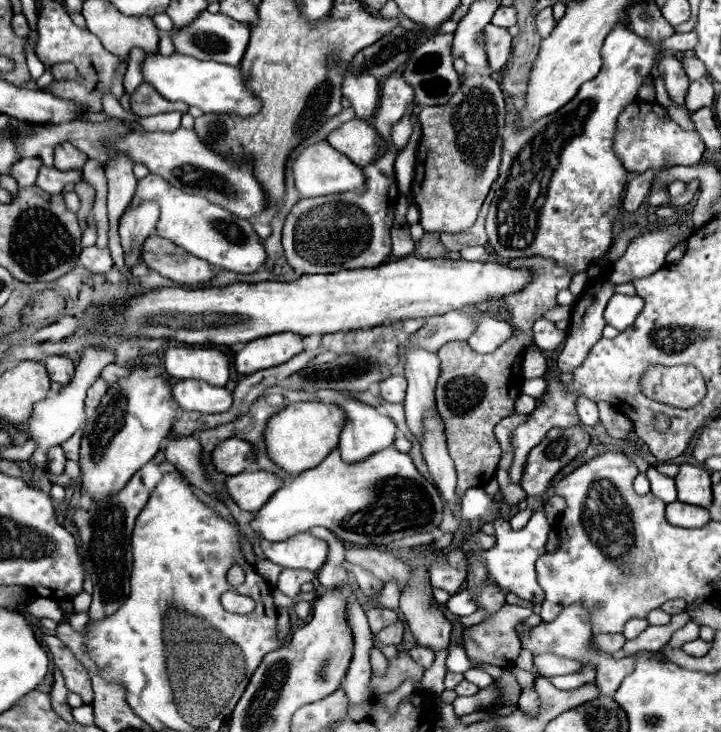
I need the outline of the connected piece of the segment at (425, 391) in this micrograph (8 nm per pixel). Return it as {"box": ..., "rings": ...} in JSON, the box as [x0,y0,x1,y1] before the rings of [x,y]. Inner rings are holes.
{"box":[404,348,440,437],"rings":[[[417,348],[405,355],[404,375],[408,379],[406,391],[406,421],[410,431],[418,437],[422,433],[424,411],[434,407],[434,387],[440,375],[440,361],[436,353]]]}

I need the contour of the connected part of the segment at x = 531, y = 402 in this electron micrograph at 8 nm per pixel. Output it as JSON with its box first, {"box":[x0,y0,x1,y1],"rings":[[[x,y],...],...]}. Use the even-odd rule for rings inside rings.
{"box":[516,395,536,413],"rings":[[[520,395],[516,401],[516,411],[518,413],[532,413],[536,407],[536,399],[528,397],[528,395]]]}

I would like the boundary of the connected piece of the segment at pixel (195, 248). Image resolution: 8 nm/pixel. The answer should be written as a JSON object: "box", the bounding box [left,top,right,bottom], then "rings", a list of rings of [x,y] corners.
{"box":[128,173,264,273],"rings":[[[148,173],[144,179],[138,181],[136,193],[128,207],[138,207],[144,201],[156,201],[160,205],[160,221],[154,229],[154,235],[172,241],[178,247],[184,247],[188,253],[208,259],[214,267],[236,271],[236,273],[254,273],[264,267],[264,247],[260,245],[258,235],[254,233],[250,221],[208,203],[208,199],[200,195],[190,195],[180,191],[178,187],[170,185],[160,175]]]}

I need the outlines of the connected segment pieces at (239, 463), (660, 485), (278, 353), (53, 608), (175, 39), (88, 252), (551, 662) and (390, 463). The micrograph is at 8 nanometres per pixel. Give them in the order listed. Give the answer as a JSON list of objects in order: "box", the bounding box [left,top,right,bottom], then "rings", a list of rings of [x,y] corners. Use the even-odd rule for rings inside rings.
[{"box":[212,437,254,475],"rings":[[[230,437],[220,447],[216,447],[216,451],[212,453],[212,463],[216,465],[218,471],[226,475],[242,473],[248,465],[254,463],[252,445],[244,439]]]},{"box":[646,467,676,503],"rings":[[[650,467],[646,471],[646,477],[650,481],[650,487],[652,487],[652,493],[662,499],[664,503],[672,503],[676,501],[676,485],[674,485],[674,479],[672,477],[666,477],[662,473],[658,473],[656,467]]]},{"box":[234,333,304,375],"rings":[[[278,333],[246,343],[246,347],[234,355],[234,367],[240,375],[248,375],[260,369],[282,365],[302,351],[304,351],[302,335]]]},{"box":[26,597,62,623],"rings":[[[38,597],[36,601],[28,603],[26,611],[28,611],[28,615],[32,615],[32,617],[36,617],[36,619],[48,617],[48,619],[54,619],[56,623],[62,621],[62,611],[60,611],[60,607],[58,607],[52,599],[42,599],[42,597]]]},{"box":[170,11,250,65],"rings":[[[202,11],[190,25],[172,29],[170,37],[172,37],[172,43],[178,53],[184,53],[184,55],[190,55],[196,59],[212,59],[218,63],[238,65],[242,61],[242,55],[250,41],[250,27],[244,23],[238,23],[232,17],[222,15],[222,13],[212,15],[208,11]]]},{"box":[80,245,112,273],"rings":[[[96,245],[94,247],[84,247],[82,253],[80,253],[80,263],[90,269],[92,273],[108,273],[112,269],[112,257],[110,257],[110,251],[108,249],[98,249]]]},{"box":[534,655,582,677],"rings":[[[536,655],[534,657],[534,665],[536,669],[546,675],[546,677],[552,677],[552,675],[568,675],[568,673],[578,673],[582,669],[582,665],[578,661],[572,661],[572,659],[564,659],[564,657],[558,657],[558,655]]]},{"box":[250,447,444,547],"rings":[[[388,447],[364,463],[348,465],[340,459],[340,451],[336,449],[320,465],[300,473],[292,483],[276,491],[258,511],[250,527],[268,541],[284,541],[322,525],[340,541],[380,547],[414,533],[438,531],[442,511],[444,501],[440,491],[418,473],[410,455]]]}]

